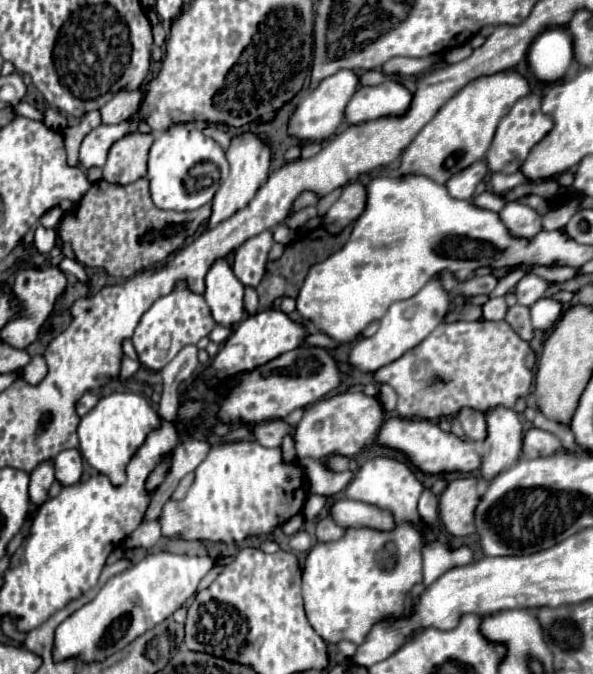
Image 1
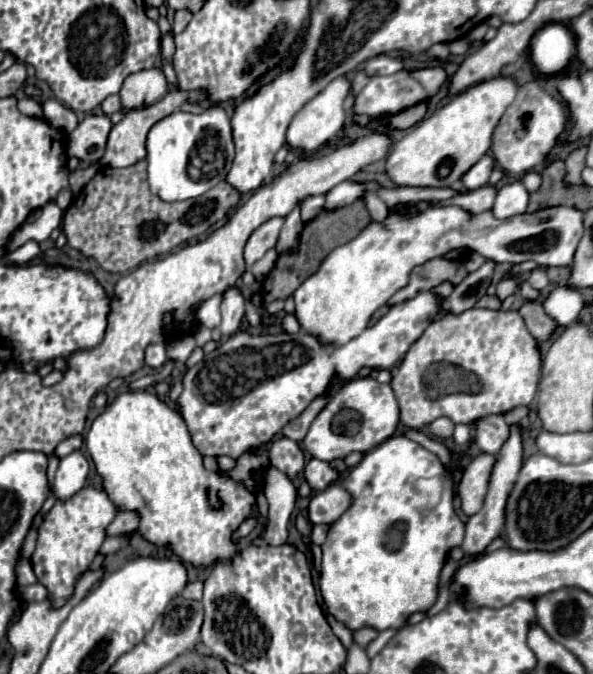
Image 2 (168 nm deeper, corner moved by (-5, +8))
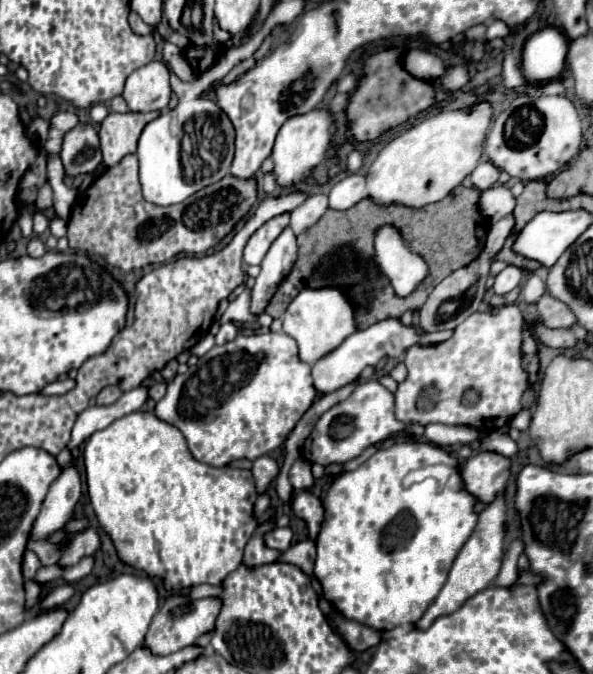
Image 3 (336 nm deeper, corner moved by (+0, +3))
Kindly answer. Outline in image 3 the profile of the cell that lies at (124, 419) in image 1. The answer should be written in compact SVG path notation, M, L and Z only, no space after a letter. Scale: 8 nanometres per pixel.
M133 411L133 413L113 421L109 427L105 427L101 431L95 431L84 445L83 460L87 493L89 493L91 505L95 509L95 515L97 515L101 527L111 535L111 539L115 543L115 549L125 563L133 565L135 569L145 571L151 577L161 577L165 581L167 589L189 589L189 587L195 587L195 585L201 585L201 583L221 585L221 581L243 563L243 549L245 549L247 541L251 539L251 535L257 529L257 521L253 517L253 503L257 499L257 491L255 491L253 475L251 475L251 483L249 483L249 471L247 469L231 469L231 467L215 469L211 465L205 465L205 463L193 459L191 451L187 449L187 441L183 437L183 433L177 427L173 427L167 421L153 415L151 411Z

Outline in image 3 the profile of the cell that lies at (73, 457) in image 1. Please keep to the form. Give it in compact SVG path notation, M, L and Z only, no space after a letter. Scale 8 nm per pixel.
M69 463L67 467L63 467L61 475L51 483L41 513L35 519L31 537L45 539L51 533L63 529L65 523L71 519L79 497L81 497L81 477L77 465Z

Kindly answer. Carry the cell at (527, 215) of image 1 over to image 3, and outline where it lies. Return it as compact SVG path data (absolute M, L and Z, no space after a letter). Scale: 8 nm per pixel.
M505 185L485 189L479 197L479 211L491 221L497 223L501 217L513 213L517 199L513 197L511 189Z

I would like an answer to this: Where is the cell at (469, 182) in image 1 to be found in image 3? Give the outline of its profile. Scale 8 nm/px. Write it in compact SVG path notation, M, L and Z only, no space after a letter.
M479 163L475 167L475 171L469 175L473 187L479 191L493 187L497 183L497 177L499 177L499 169L493 167L493 163Z

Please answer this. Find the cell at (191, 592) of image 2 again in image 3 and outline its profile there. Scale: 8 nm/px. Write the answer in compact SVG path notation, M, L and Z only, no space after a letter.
M201 584L190 589L189 597L191 599L200 599L205 597L215 597L221 593L221 586L212 586L209 584Z

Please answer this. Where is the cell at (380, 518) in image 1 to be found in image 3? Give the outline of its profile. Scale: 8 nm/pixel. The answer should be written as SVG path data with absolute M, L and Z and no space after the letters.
M303 491L293 497L293 513L307 523L309 537L315 539L321 531L323 519L325 519L325 509L321 497L315 497L311 491Z

